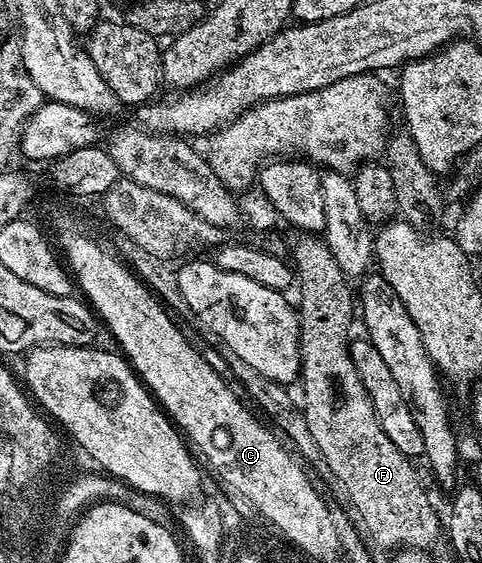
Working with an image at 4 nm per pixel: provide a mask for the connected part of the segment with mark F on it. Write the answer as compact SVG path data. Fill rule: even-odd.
M298 233L294 239L294 259L292 266L297 278L302 283L302 296L296 299L296 310L300 324L302 341L302 399L306 402L304 414L308 421L310 439L318 446L326 467L338 478L340 486L346 490L350 503L354 506L353 514L360 520L361 526L371 531L382 543L406 543L402 545L426 545L434 543L438 534L443 534L444 523L438 520L426 491L422 488L422 479L413 467L411 456L400 453L392 441L388 441L388 433L380 429L380 421L376 417L376 409L368 397L368 389L364 389L364 381L360 381L360 373L350 356L350 314L355 314L356 299L350 296L351 284L336 263L328 244L318 233Z

